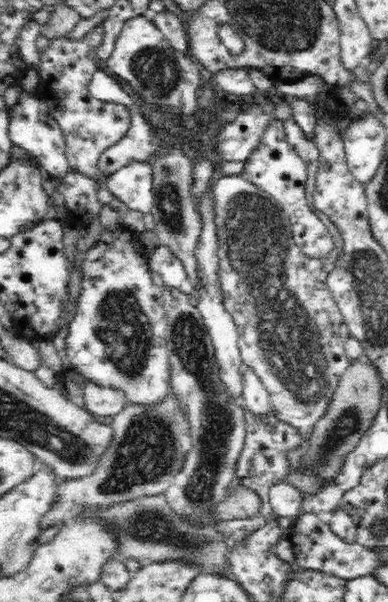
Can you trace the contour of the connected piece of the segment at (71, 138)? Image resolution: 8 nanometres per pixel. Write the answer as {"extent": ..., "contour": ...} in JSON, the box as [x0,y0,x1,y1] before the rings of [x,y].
{"extent":[37,23,129,185],"contour":[[[101,23],[82,38],[71,39],[65,36],[49,41],[41,55],[41,68],[37,70],[41,84],[37,95],[49,103],[52,118],[59,124],[66,143],[66,158],[73,169],[87,173],[94,180],[105,185],[106,176],[97,170],[97,162],[107,148],[113,147],[129,130],[128,112],[117,104],[104,103],[88,93],[93,74],[98,70],[89,53],[99,46],[103,38]]]}

